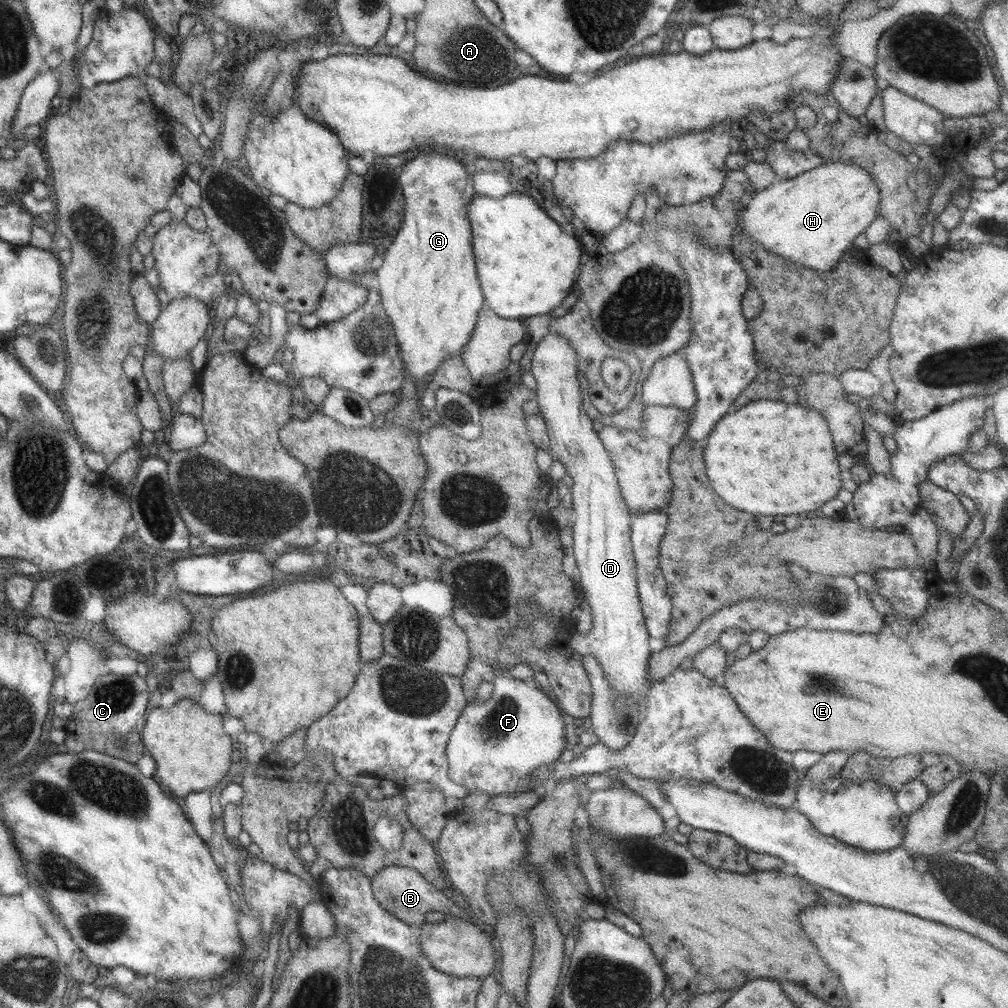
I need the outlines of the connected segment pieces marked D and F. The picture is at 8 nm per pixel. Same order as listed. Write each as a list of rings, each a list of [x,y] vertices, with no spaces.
[[[548,332],[539,340],[535,350],[529,372],[536,383],[536,403],[538,412],[543,416],[550,438],[548,450],[555,460],[561,462],[566,474],[572,478],[570,493],[572,494],[572,552],[579,571],[580,590],[586,598],[589,612],[592,616],[592,627],[585,633],[579,634],[579,639],[569,642],[569,646],[580,655],[591,655],[599,661],[602,673],[606,674],[610,687],[626,697],[635,697],[641,702],[640,690],[648,678],[648,658],[651,652],[647,646],[648,632],[644,623],[638,590],[636,589],[636,562],[632,555],[630,541],[630,517],[627,505],[620,493],[617,477],[613,471],[608,452],[593,429],[591,419],[581,402],[579,394],[577,358],[575,350],[569,348],[567,340],[555,332]]]
[[[508,674],[490,676],[494,687],[491,696],[485,702],[467,703],[459,713],[454,727],[451,729],[446,747],[446,770],[449,780],[463,786],[466,795],[479,790],[487,797],[497,795],[513,795],[524,792],[528,788],[525,783],[528,774],[540,766],[553,766],[558,762],[563,742],[566,742],[564,724],[567,720],[560,708],[544,693],[542,688],[533,683],[513,679]]]

